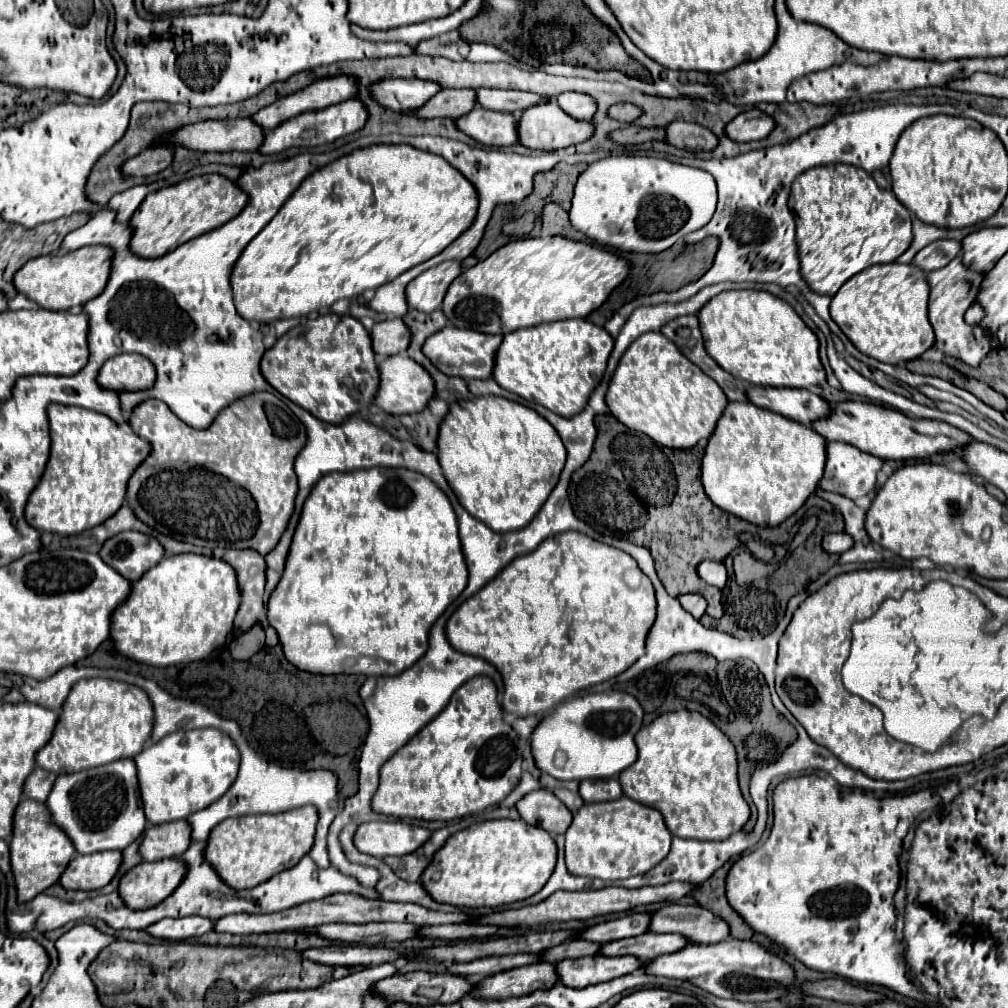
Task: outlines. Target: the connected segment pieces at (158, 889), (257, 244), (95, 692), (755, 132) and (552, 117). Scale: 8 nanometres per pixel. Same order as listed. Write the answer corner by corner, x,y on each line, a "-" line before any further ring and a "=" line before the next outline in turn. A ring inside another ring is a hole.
179,858
141,862
121,878
119,894
129,908
145,910
171,896
185,876
187,864
=
375,144
375,146
355,150
319,170
315,170
311,176
307,176
307,180
303,180
303,184
297,188
297,192
293,192
293,196
287,200
287,204
283,204
283,208
277,212
277,216
271,220
271,224
267,224
267,228
263,228
263,232
259,236
255,236
255,240
251,240
251,244
243,250
243,256
239,258
239,264
235,264
235,272
231,274
233,292
235,292
235,308
245,320
275,322
281,318
307,316
315,310
329,308
333,302
337,302
341,298
361,296
365,290
379,288
379,286
395,280
409,268
443,252
443,248
453,244
465,230
471,228
471,224
477,216
477,210
479,210
479,194
477,194
475,186
461,172
457,172
457,168
453,168
443,156
437,156
437,154
431,154
425,150
417,150
407,144
=
91,678
91,680
79,680
67,698
67,704
63,704
63,714
59,716
59,724
53,732
53,738
41,752
37,752
37,766
43,770
51,770
55,774
61,774
61,770
73,770
81,772
87,768
103,766
121,758
135,758
151,740
155,724
155,712
151,698
147,698
147,692
143,688
137,688
127,682
119,680
107,680
107,678
=
753,108
753,110
747,110
747,112
741,112
737,118
733,118
725,132
731,140
737,140
737,142
751,142
751,140
763,140
765,136
771,134
771,130
775,128
775,120
=
537,104
535,108
527,108
519,120
519,136
521,144
531,148
531,150
561,150
573,144
581,144
589,140
595,134
595,124
585,122
585,120
575,120
573,116
567,116
557,104

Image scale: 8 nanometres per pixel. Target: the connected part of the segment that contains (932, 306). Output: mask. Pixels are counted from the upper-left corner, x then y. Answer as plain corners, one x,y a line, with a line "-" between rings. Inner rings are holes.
961,254
953,258
945,268
933,270
929,276
929,286
931,286
931,296
929,296
929,322
935,328
935,346
941,348
945,354
961,358
963,362
977,366
981,358
989,352
989,332
985,332
981,326
969,326
963,320
963,314
967,308
975,302
977,292
983,282
983,274
969,270
961,262

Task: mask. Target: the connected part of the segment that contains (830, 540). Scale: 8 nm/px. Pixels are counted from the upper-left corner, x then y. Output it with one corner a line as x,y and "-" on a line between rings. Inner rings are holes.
841,532
841,534
827,534
823,538
823,550
829,552
829,554
843,554
847,550
853,548
853,538
847,536
847,532

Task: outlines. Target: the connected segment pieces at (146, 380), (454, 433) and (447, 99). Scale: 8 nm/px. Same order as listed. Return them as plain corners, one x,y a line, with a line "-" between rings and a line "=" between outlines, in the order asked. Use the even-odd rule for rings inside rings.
119,354
99,372
99,384
117,392
125,390
147,390
157,380
157,370
151,360
141,354
=
479,396
451,404
451,412
439,428
437,456
443,474
447,476
453,492
459,496
463,508
467,508
467,512
471,512
477,520
483,520
483,524
487,524
493,532
511,532
525,528
537,516
559,482
567,450
559,432
533,408
501,396
=
457,88
457,90
441,90
437,92
419,112
413,112
421,118
461,118
477,106
477,92
473,88

